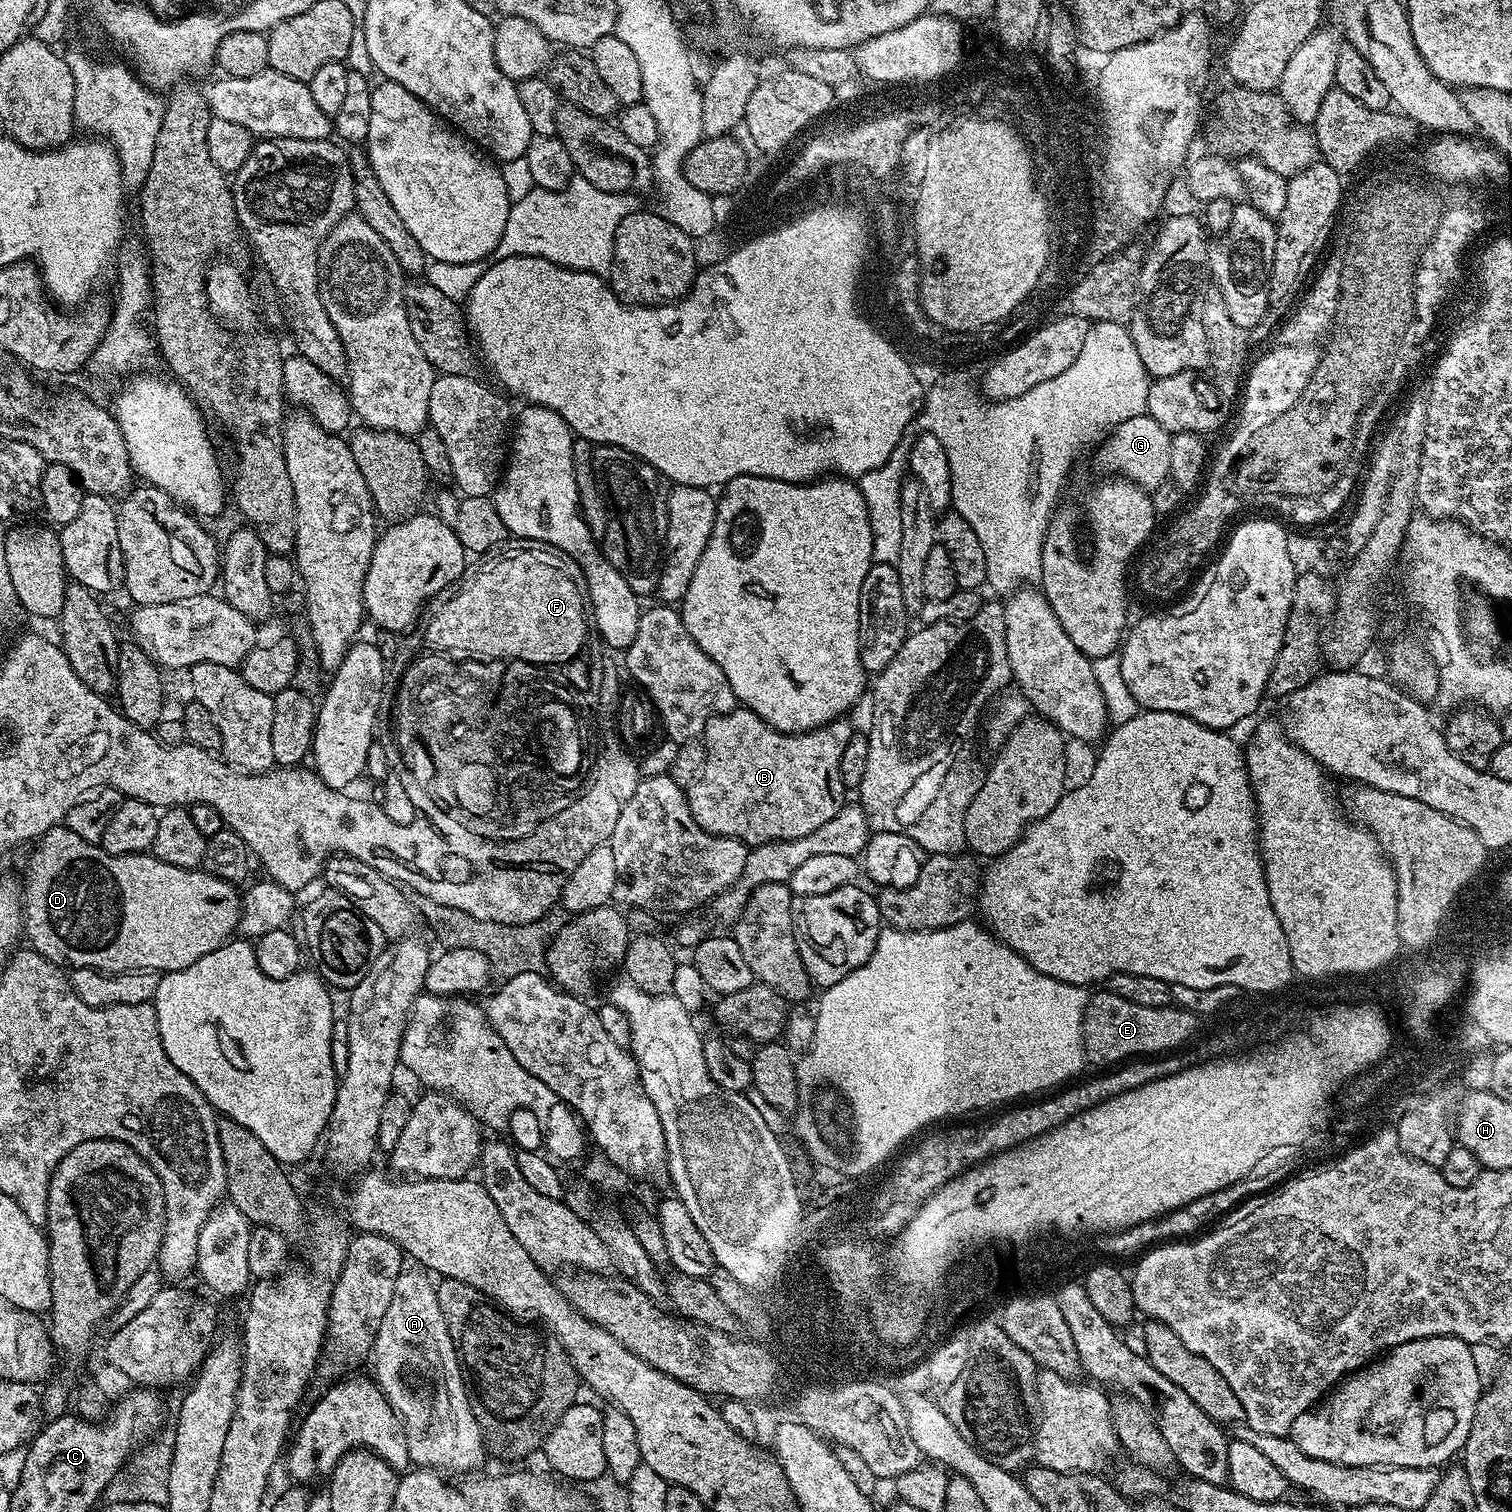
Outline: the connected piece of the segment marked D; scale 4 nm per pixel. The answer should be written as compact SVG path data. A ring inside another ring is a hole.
M67 826L51 828L45 836L40 837L32 857L28 860L28 877L23 877L22 887L24 890L24 936L30 943L31 951L37 952L42 958L46 958L52 964L74 968L93 968L95 972L115 974L117 972L137 972L143 968L155 970L161 974L182 970L190 966L190 962L198 962L210 950L218 950L218 946L228 943L233 939L234 933L240 927L240 901L241 893L237 885L226 882L222 878L210 875L200 868L179 868L170 866L170 862L162 862L157 856L151 854L137 854L135 856L112 856L100 847L99 844L91 844L78 834L74 834Z

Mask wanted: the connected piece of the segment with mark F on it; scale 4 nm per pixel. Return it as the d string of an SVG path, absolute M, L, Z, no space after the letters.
M544 546L520 547L524 548L512 548L509 552L500 550L477 559L480 560L477 564L469 563L455 584L443 588L428 601L426 618L432 626L422 632L428 635L431 649L463 654L473 660L521 660L539 666L564 664L583 650L588 628L590 632L590 620L586 615L586 596L581 585L572 581L571 574L564 569L565 561L555 551Z

